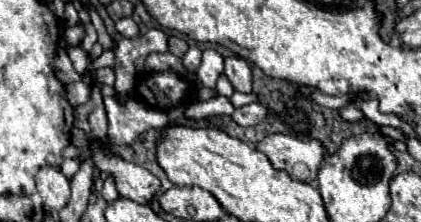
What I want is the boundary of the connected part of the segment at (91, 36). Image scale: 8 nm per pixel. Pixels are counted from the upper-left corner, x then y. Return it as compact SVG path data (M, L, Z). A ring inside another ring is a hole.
M92 23L85 26L85 37L81 43L83 49L89 53L93 45L97 42L98 34Z

